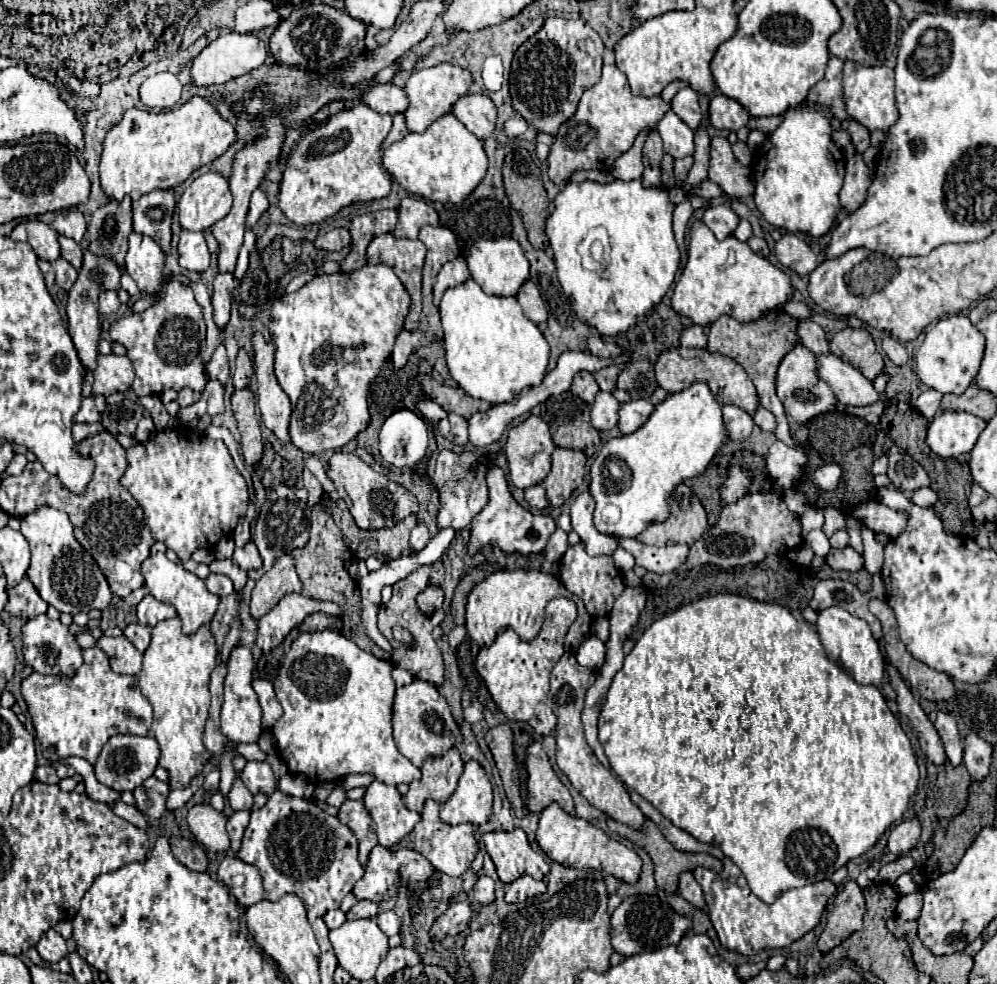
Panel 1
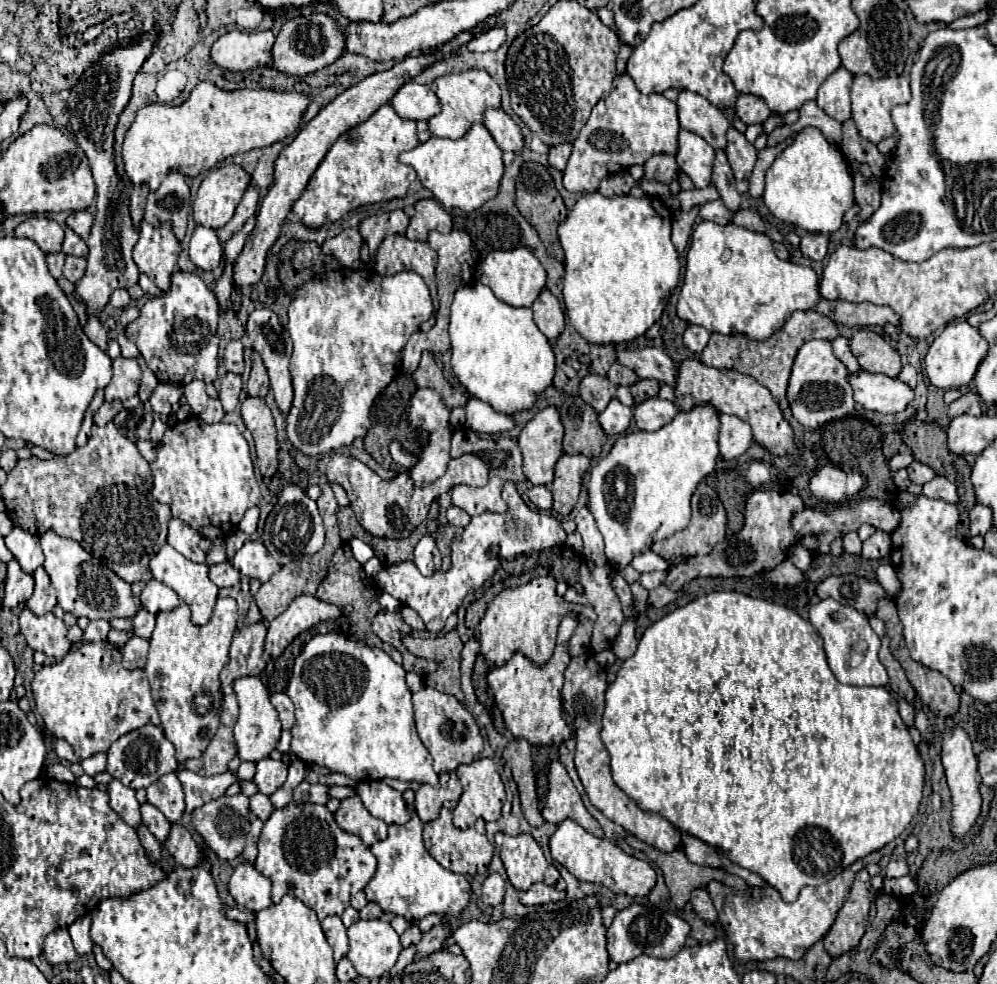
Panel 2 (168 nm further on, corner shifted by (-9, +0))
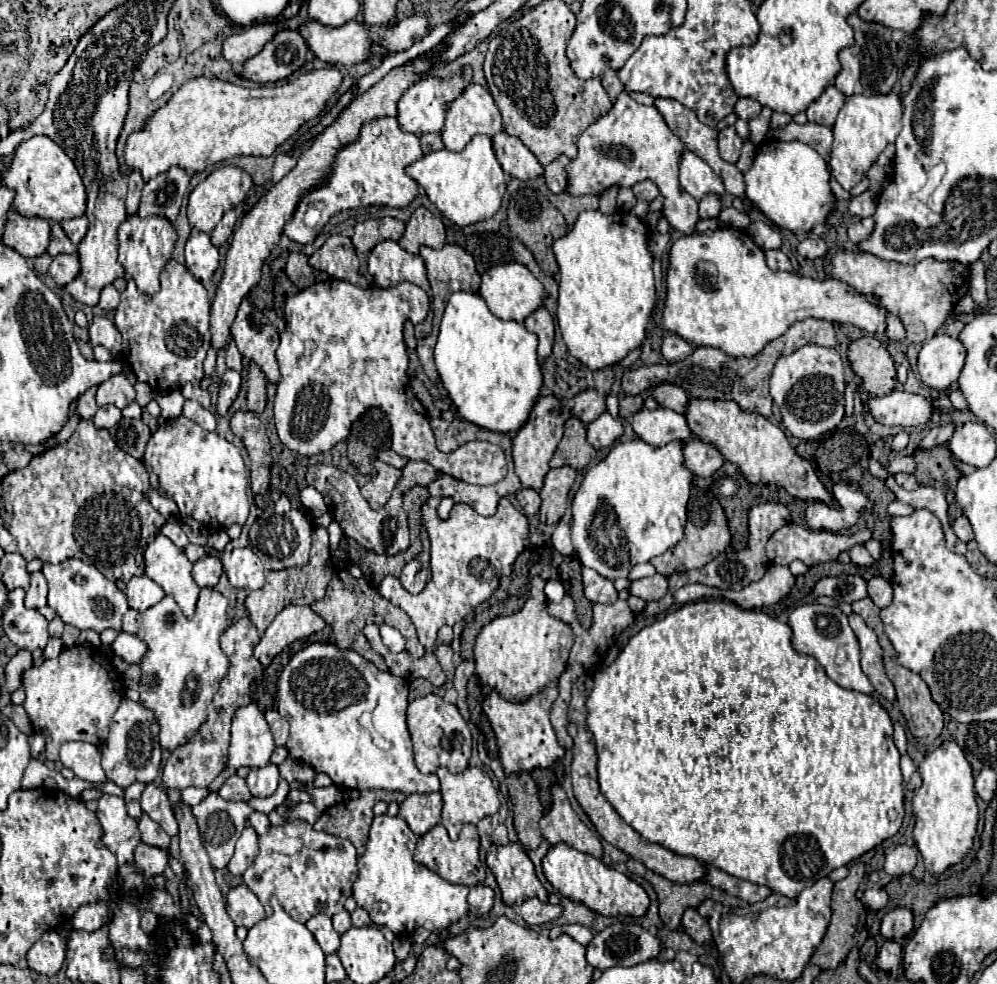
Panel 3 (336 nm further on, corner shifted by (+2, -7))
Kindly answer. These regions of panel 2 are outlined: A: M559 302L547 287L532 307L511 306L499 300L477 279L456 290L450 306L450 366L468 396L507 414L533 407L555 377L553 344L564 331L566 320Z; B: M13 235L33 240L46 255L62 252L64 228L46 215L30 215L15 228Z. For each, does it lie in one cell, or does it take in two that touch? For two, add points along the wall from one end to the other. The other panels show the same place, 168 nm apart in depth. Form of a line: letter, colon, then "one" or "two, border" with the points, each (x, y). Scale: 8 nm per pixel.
A: two, border (532, 307), (534, 323), (552, 344)
B: one

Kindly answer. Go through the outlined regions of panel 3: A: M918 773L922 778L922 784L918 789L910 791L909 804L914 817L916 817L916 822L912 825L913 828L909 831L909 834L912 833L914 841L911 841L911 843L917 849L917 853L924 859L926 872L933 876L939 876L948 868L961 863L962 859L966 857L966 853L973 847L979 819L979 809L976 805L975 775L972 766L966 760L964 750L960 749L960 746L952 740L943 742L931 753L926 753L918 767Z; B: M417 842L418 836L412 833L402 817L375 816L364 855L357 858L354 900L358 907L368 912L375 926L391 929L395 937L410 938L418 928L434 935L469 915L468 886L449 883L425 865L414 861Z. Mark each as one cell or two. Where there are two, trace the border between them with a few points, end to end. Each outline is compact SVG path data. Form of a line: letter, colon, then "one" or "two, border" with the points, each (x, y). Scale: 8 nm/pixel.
A: one
B: one

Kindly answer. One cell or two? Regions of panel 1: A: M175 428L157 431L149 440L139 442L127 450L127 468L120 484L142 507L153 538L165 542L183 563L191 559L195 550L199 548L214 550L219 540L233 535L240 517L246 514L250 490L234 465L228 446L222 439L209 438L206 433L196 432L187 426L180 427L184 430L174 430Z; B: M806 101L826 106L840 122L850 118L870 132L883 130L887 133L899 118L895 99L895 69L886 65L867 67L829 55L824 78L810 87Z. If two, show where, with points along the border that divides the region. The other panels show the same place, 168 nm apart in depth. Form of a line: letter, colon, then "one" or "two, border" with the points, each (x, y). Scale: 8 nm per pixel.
A: one
B: two, border (845, 61), (842, 68), (842, 95), (844, 108), (849, 117)

